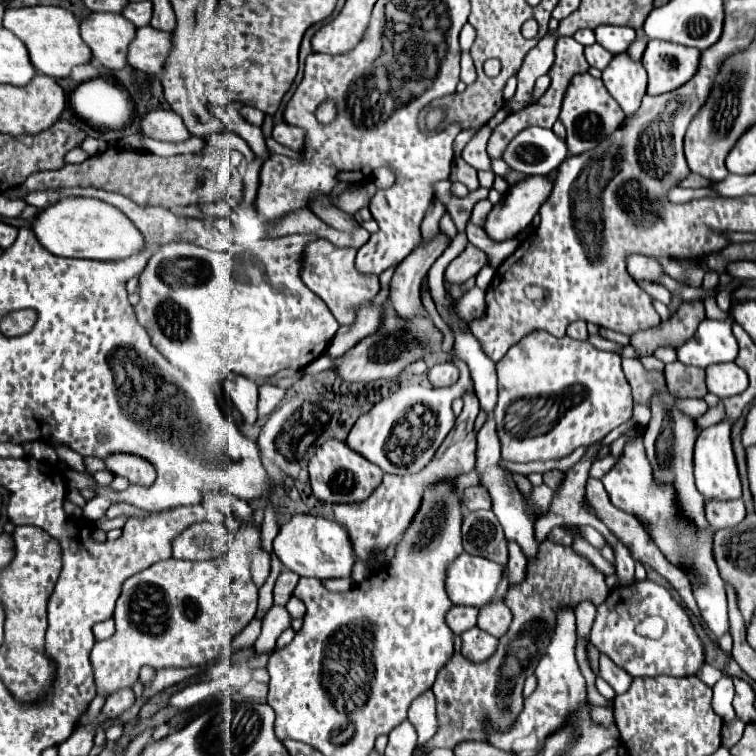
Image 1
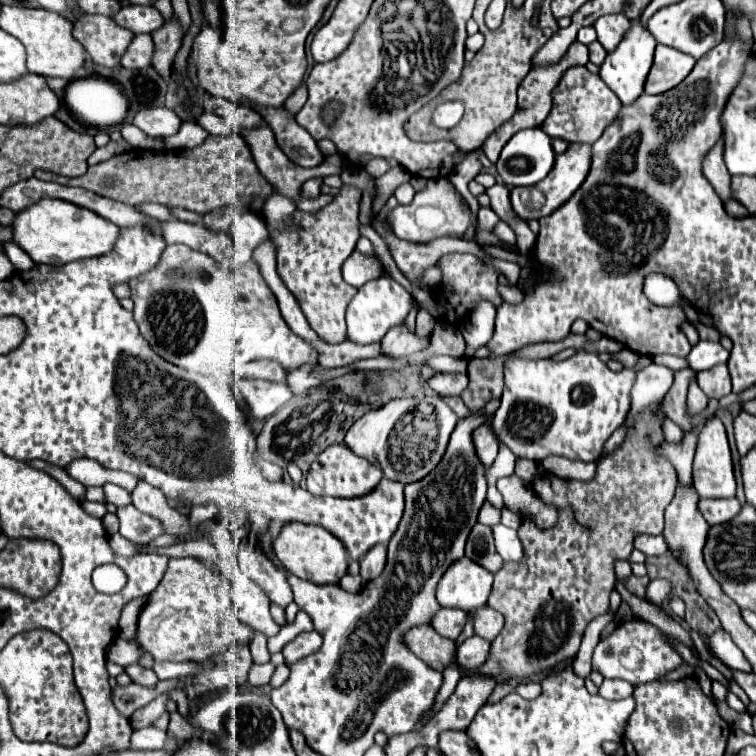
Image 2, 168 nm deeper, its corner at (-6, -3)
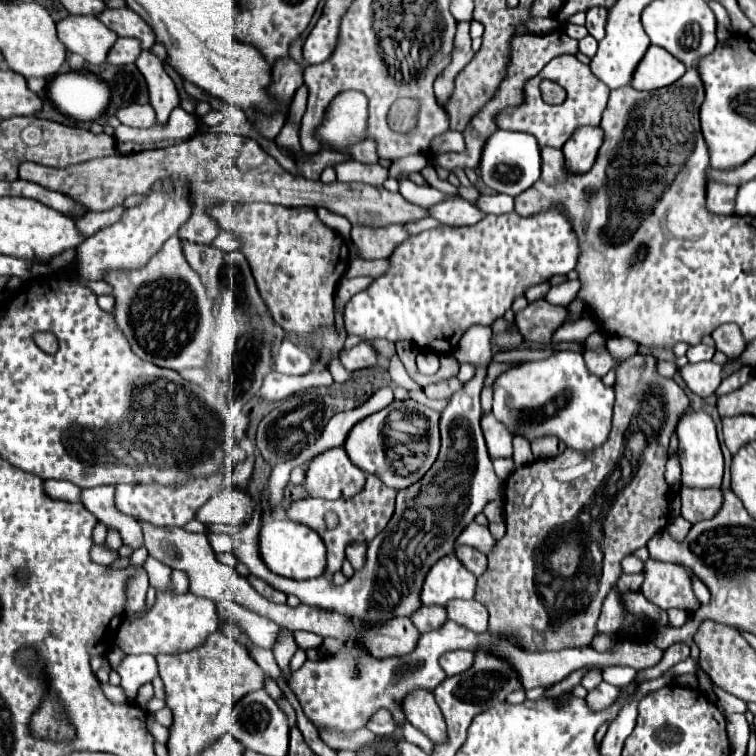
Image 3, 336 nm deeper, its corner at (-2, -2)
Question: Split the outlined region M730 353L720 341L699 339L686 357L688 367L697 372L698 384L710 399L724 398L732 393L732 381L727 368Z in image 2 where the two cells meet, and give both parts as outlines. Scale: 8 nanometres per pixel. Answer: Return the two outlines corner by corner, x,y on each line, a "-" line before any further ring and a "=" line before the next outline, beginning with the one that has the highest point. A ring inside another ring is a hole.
699,339
699,342
691,346
686,359
688,367
699,373
713,368
716,364
727,363
729,357
729,350
726,350
720,341
=
727,363
716,364
713,368
697,374
698,384
710,399
724,398
732,393
732,381

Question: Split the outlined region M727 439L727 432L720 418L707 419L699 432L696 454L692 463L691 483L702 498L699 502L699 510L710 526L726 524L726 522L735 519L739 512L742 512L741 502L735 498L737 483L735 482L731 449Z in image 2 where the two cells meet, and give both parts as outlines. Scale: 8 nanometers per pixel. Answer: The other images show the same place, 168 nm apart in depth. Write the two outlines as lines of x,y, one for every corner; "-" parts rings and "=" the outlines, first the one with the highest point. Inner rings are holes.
719,417
707,419
699,432
698,444
694,461
692,463
691,483
697,489
701,498
733,498
737,490
733,460
727,432
=
703,498
699,502
699,510
710,526
726,524
742,512
742,505
737,498

